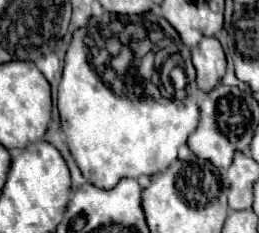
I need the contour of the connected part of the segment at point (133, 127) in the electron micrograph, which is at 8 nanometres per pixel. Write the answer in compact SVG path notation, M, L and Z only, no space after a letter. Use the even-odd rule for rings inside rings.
M87 27L73 33L59 83L61 129L77 167L83 177L99 189L113 189L123 177L137 179L165 171L197 127L197 101L193 97L171 101L163 101L163 97L159 101L135 97L135 101L131 101L131 97L115 93L115 89L107 85L109 77L101 77L89 63L85 37Z

